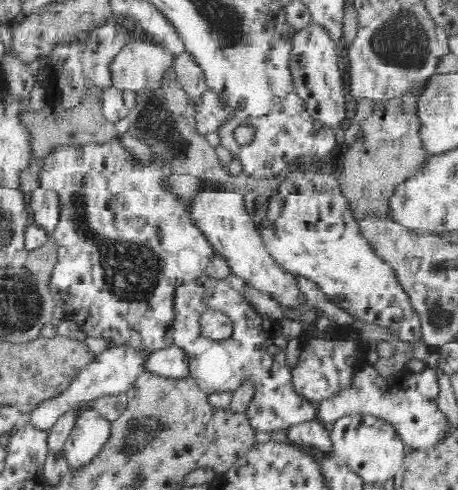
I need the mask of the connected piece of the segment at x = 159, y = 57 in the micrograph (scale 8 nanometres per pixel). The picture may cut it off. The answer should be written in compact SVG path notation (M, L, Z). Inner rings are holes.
M129 42L111 64L113 85L120 90L161 89L172 70L175 55L162 45Z

